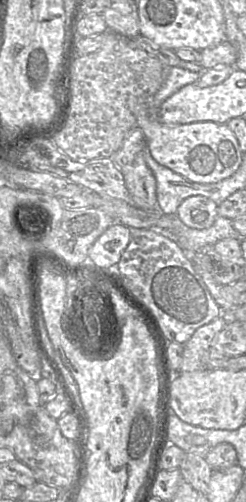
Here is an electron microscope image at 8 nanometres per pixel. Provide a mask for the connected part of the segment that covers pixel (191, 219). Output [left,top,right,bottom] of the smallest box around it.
[175,195,218,230]

